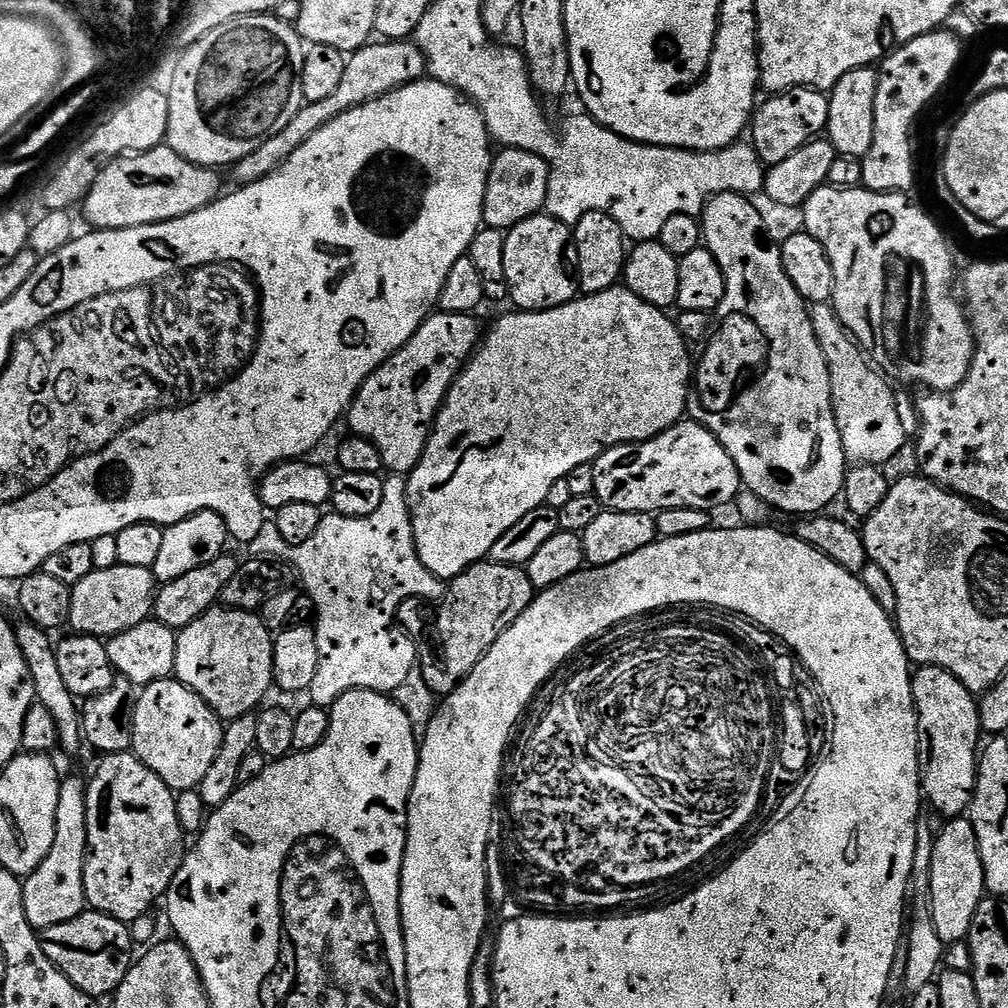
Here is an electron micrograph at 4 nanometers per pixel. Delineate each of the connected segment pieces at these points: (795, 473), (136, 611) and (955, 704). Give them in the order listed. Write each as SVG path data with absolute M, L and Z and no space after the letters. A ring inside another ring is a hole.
M737 192L718 194L708 201L702 213L702 240L714 254L718 266L724 275L724 297L714 313L714 323L703 341L700 356L695 357L692 383L688 394L687 415L704 428L709 428L722 442L724 449L734 458L734 466L738 466L738 474L743 487L752 492L760 500L768 503L769 509L780 512L797 512L797 517L811 518L823 513L832 503L841 499L844 490L844 474L846 461L842 450L842 434L838 434L838 422L834 418L832 409L832 395L830 394L830 370L826 366L826 358L822 354L822 346L818 346L818 338L814 338L814 326L808 317L809 305L794 290L794 282L786 278L786 270L782 266L780 244L768 241L764 233L764 220L760 217L758 209L752 205L753 201Z
M118 563L112 568L98 568L86 574L82 582L73 586L68 624L73 633L97 638L111 638L138 626L154 612L158 581L151 568L126 566Z
M920 666L912 673L912 693L914 694L914 702L916 703L916 717L918 718L918 738L920 739L920 786L922 796L925 801L932 803L932 808L936 812L941 812L944 818L960 818L969 811L972 803L972 791L976 788L976 773L978 771L978 753L982 748L982 729L980 726L980 706L977 697L966 686L962 686L962 682L958 682L958 678L954 678L954 674L950 674L945 668L929 668Z

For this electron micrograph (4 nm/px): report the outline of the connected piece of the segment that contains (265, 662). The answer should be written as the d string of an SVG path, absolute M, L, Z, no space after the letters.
M213 606L190 622L190 626L179 629L174 654L175 679L201 696L221 721L231 722L255 713L265 703L264 695L274 688L273 639L273 633L257 613Z

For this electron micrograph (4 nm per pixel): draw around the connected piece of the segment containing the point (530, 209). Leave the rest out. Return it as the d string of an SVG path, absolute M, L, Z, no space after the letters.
M517 148L497 151L486 182L484 224L489 228L507 230L518 226L518 222L526 222L526 218L541 215L548 203L551 177L548 164L538 154L530 154Z

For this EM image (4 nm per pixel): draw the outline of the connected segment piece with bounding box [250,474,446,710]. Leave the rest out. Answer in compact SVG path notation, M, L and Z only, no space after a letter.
M392 474L387 477L384 481L384 501L382 502L382 506L378 506L378 510L374 510L374 514L370 514L370 518L346 518L345 516L337 516L335 514L324 514L320 517L320 525L318 526L318 530L314 530L314 535L312 535L307 542L302 542L301 544L297 544L295 546L288 544L286 542L286 538L282 538L282 534L278 534L278 526L275 522L265 522L262 526L262 530L258 530L258 535L252 539L252 543L250 545L251 555L256 558L271 558L276 562L287 562L294 569L299 583L302 585L304 583L303 591L306 593L308 591L308 596L312 599L312 604L316 607L316 621L314 621L314 627L316 630L316 637L318 638L318 674L314 674L314 682L310 682L310 686L308 687L306 696L307 699L310 698L312 700L311 703L315 705L317 708L322 708L325 710L331 709L332 704L334 702L338 702L338 698L342 698L342 694L346 694L350 690L370 690L371 692L383 692L385 694L395 693L396 688L398 686L402 686L402 681L406 679L406 674L410 674L410 670L412 668L417 667L418 661L416 659L416 644L412 639L408 636L408 633L404 631L403 628L396 625L396 611L398 610L398 606L402 603L406 598L410 598L411 596L418 596L422 600L426 600L429 602L439 601L440 597L444 595L446 591L445 581L440 580L435 576L433 572L428 572L426 570L426 566L422 566L422 562L418 558L418 550L416 549L416 543L414 542L414 530L412 529L412 515L410 514L410 510L408 509L408 482L407 479L403 475L400 474Z

